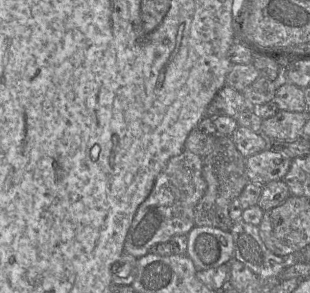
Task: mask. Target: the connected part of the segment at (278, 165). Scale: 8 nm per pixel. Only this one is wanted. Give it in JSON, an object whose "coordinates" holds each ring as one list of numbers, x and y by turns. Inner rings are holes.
{"coordinates":[[273,149,256,153,246,158,249,182,261,186,276,180,283,180,290,169,292,159]]}

